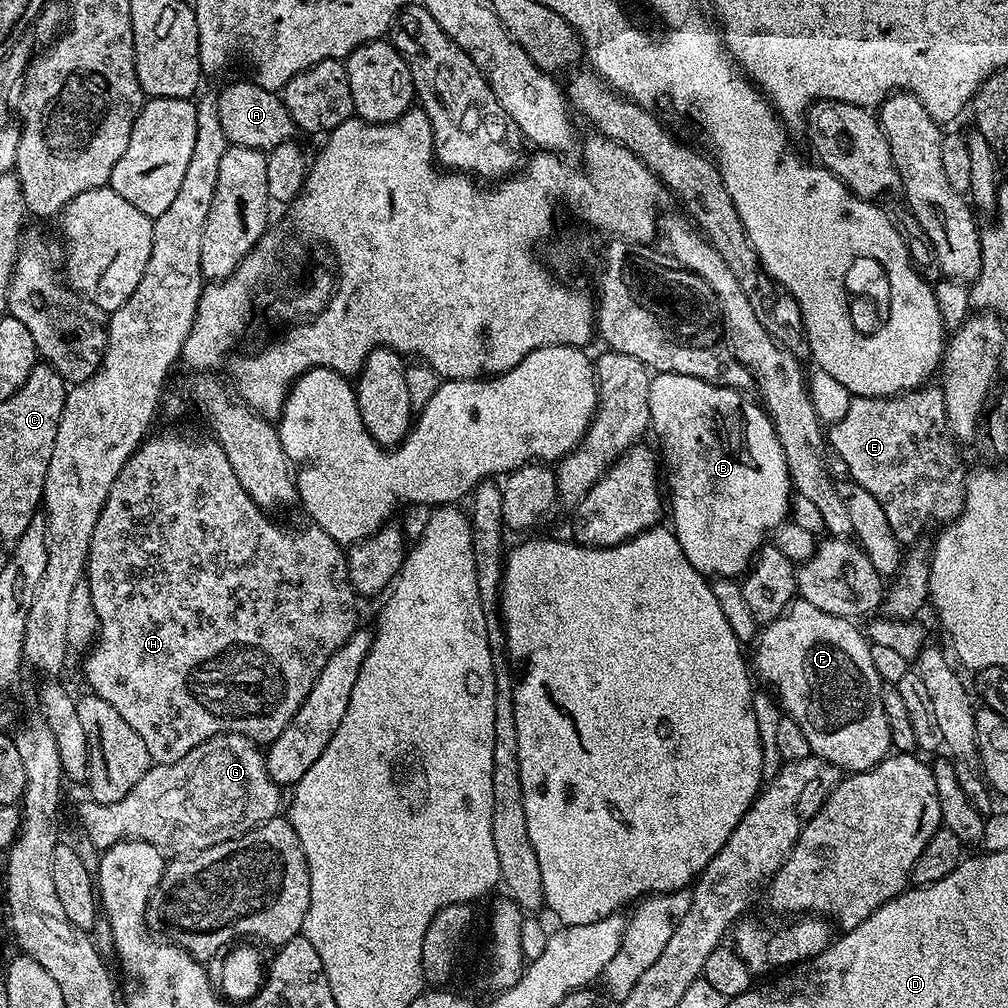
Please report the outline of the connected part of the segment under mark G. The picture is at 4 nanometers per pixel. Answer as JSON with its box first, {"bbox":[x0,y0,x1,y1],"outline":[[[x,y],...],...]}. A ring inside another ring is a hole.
{"bbox":[80,732,281,858],"outline":[[[220,732],[194,746],[194,750],[190,750],[186,758],[178,758],[178,762],[153,764],[146,774],[142,774],[142,778],[138,778],[138,786],[134,786],[126,798],[109,804],[87,802],[82,805],[80,828],[97,850],[123,840],[141,840],[157,848],[166,858],[187,858],[227,840],[235,840],[251,828],[275,818],[281,811],[280,792],[281,785],[270,778],[268,761],[261,745],[242,734]]]}

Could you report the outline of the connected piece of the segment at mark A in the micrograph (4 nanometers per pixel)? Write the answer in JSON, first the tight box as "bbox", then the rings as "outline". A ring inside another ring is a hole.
{"bbox":[215,79,294,150],"outline":[[[251,79],[236,80],[221,90],[215,97],[218,106],[218,122],[222,122],[222,134],[226,134],[229,145],[267,150],[287,144],[293,139],[294,125],[283,99],[277,93],[253,84]]]}

